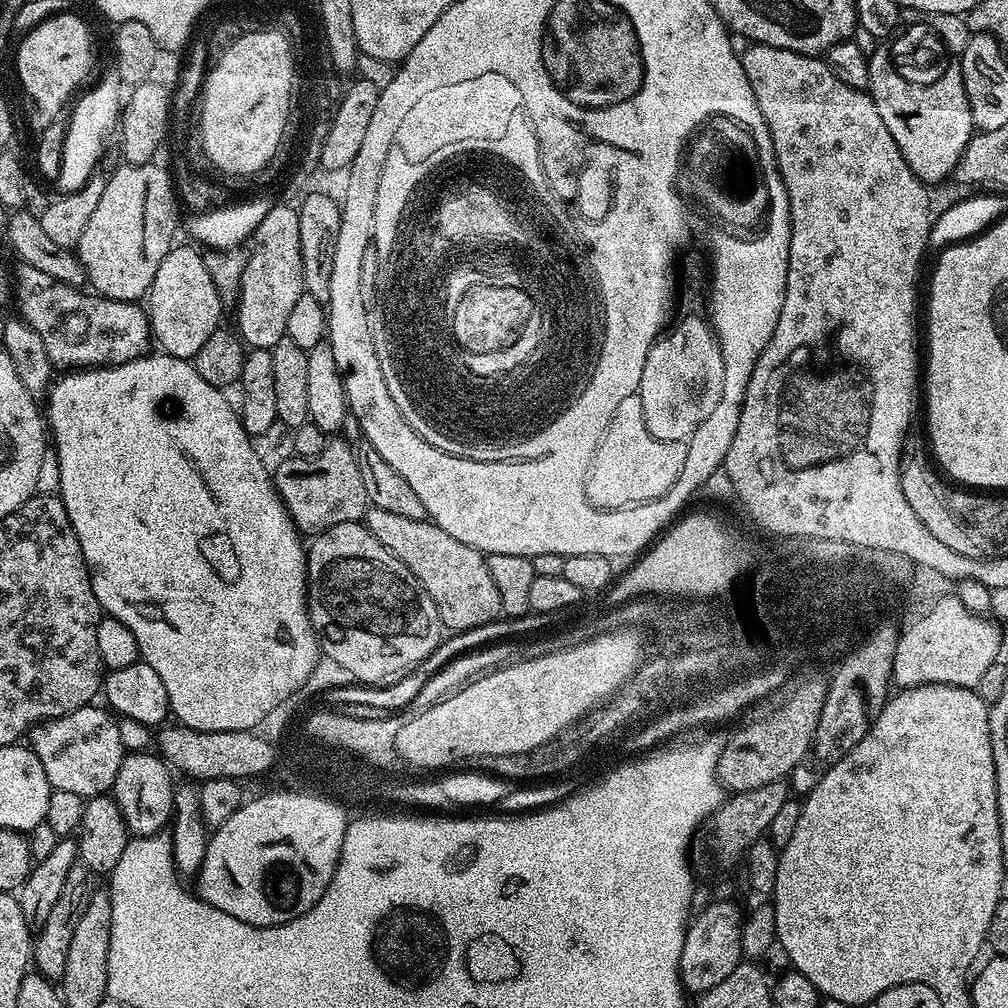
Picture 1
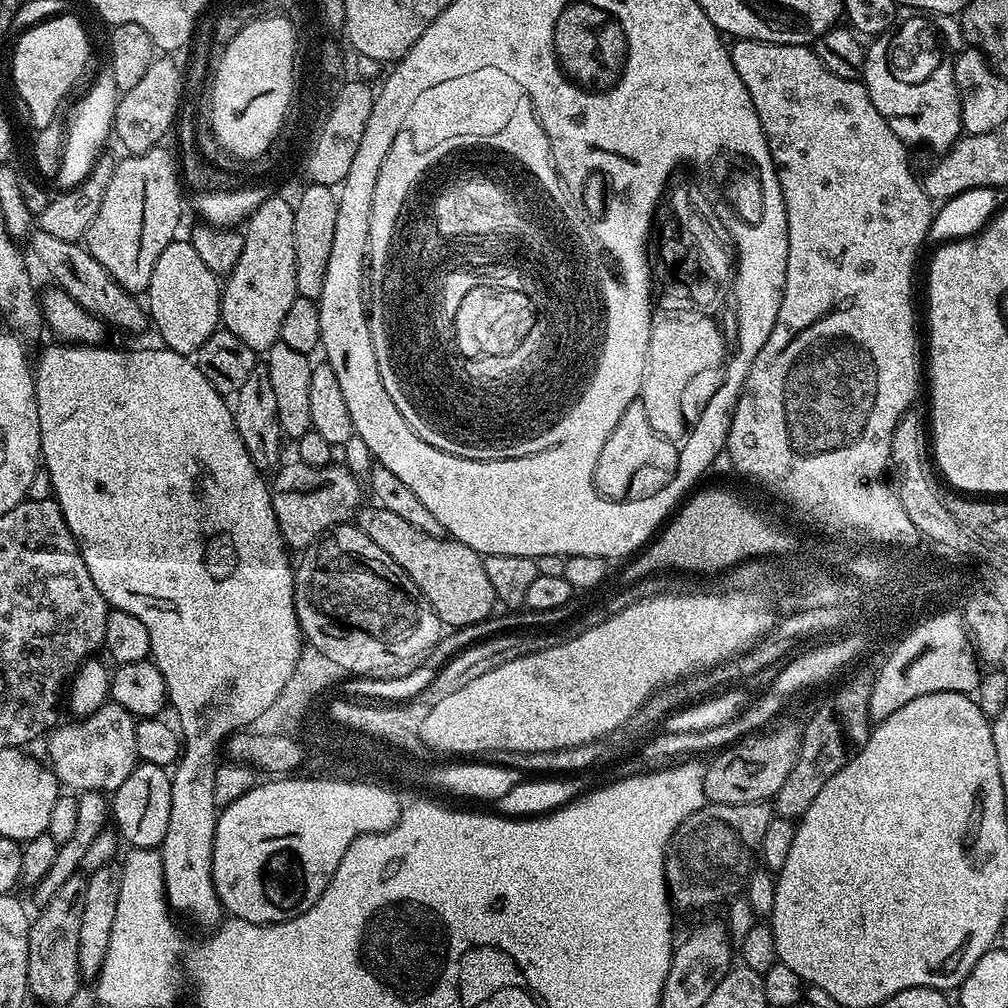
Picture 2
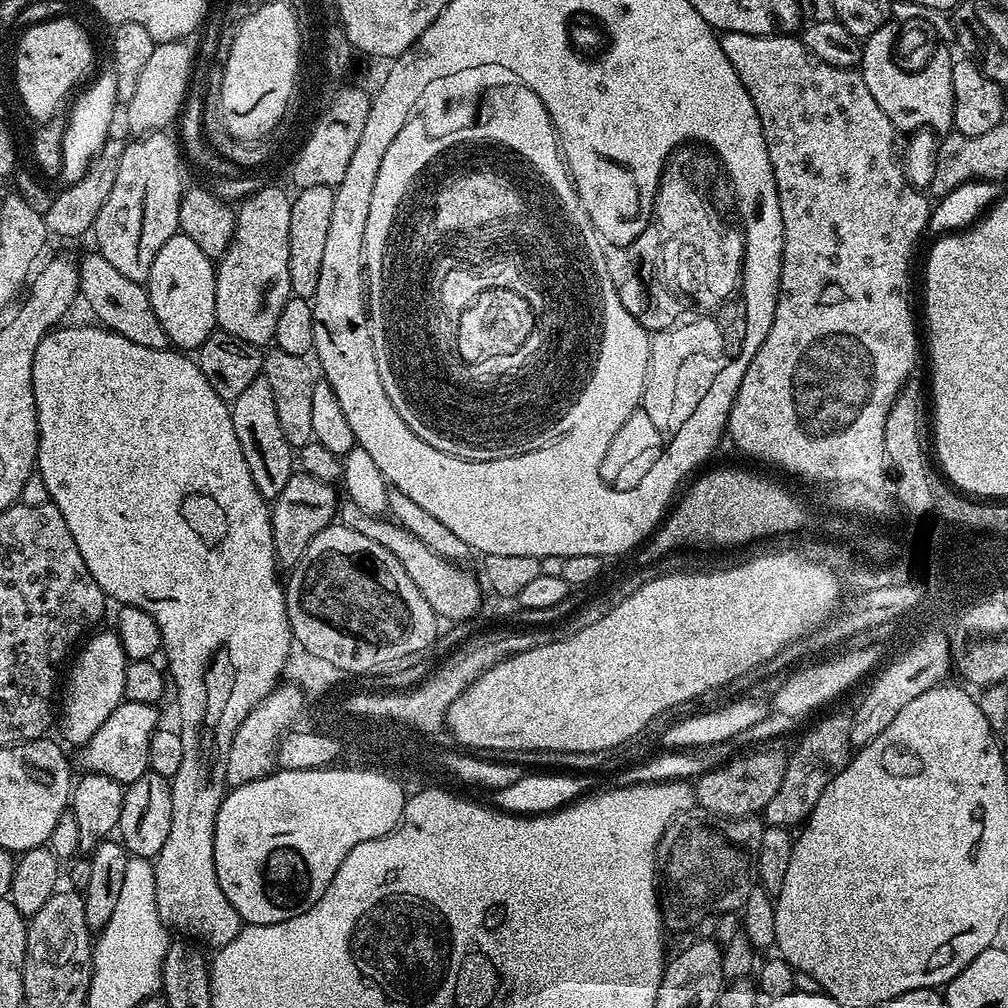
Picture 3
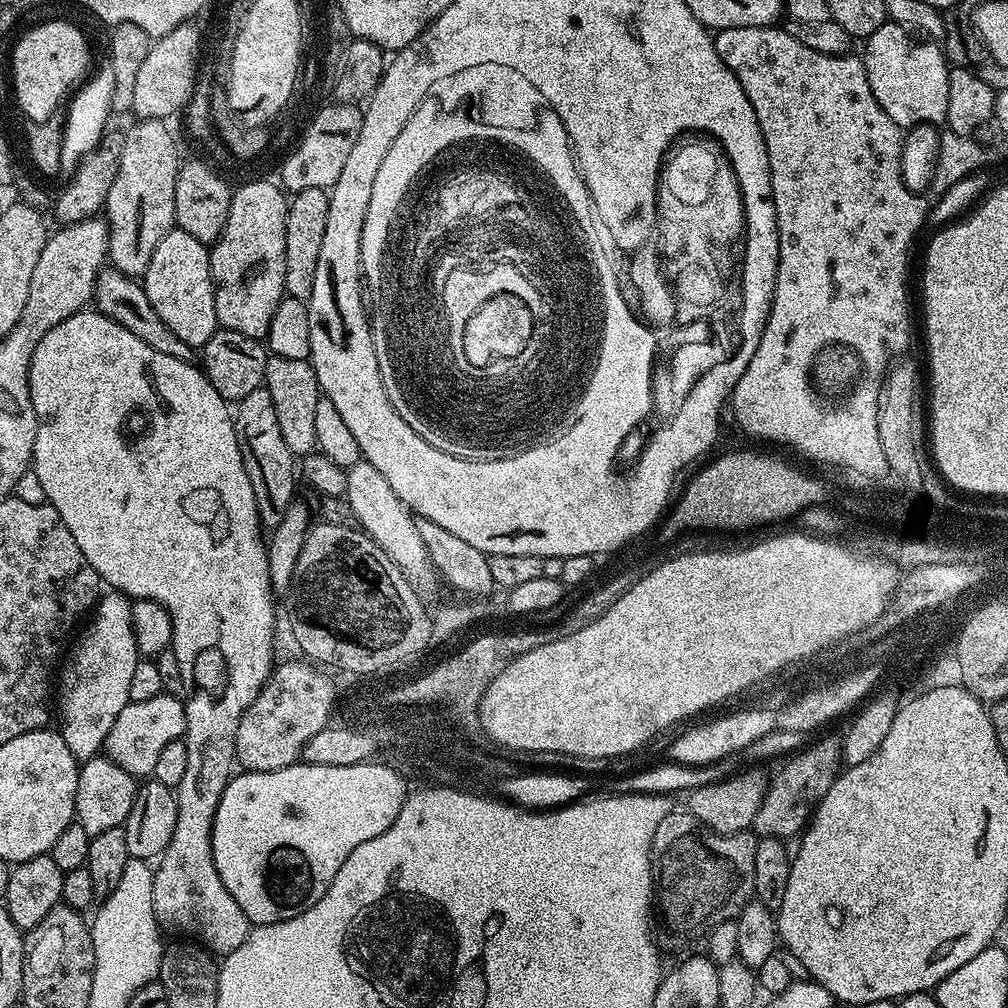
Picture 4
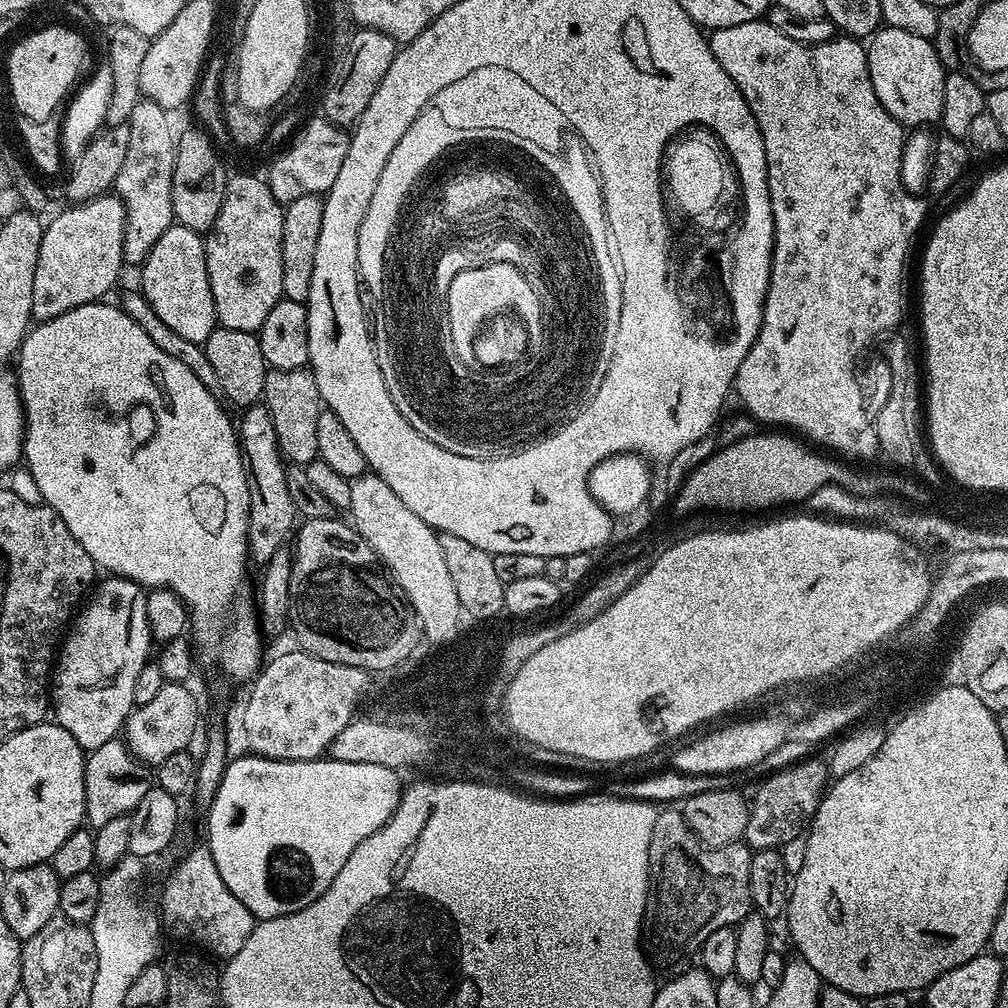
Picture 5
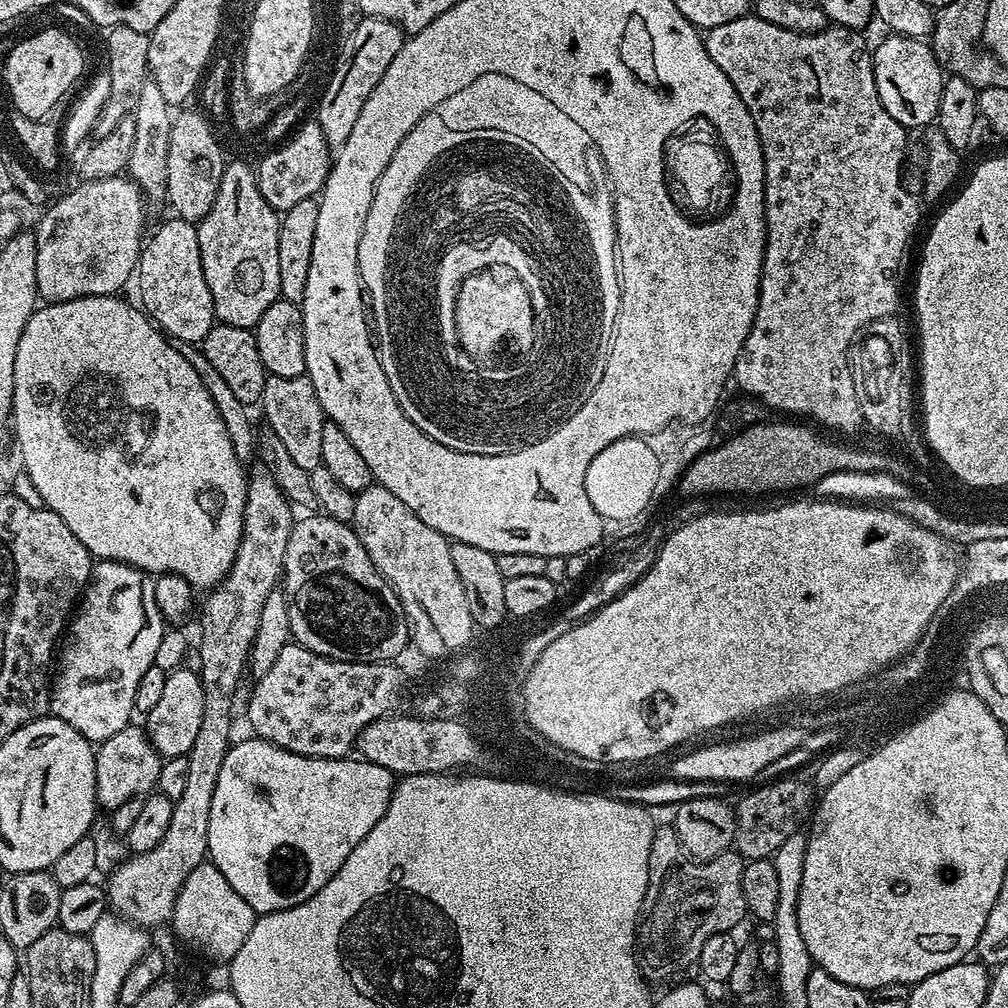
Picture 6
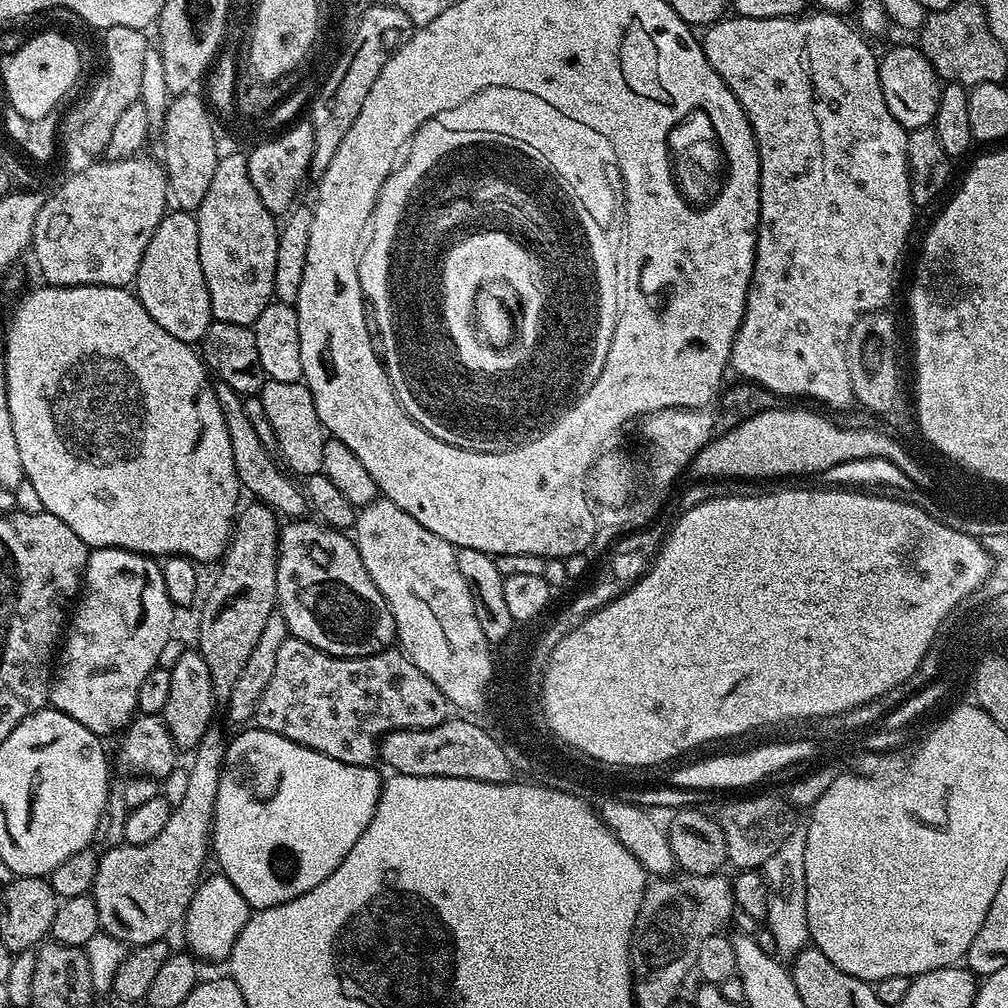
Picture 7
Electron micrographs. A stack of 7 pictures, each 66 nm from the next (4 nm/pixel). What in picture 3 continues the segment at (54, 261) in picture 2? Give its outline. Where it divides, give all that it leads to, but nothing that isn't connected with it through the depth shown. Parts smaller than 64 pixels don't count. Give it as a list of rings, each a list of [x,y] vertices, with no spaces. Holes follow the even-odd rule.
[[[95,250],[85,260],[79,261],[80,265],[80,291],[82,300],[88,303],[88,308],[97,316],[103,327],[111,332],[122,334],[122,338],[130,338],[130,342],[138,342],[138,346],[147,348],[169,347],[166,330],[162,330],[162,322],[158,322],[158,314],[154,314],[154,306],[150,306],[148,289],[139,280],[126,278],[102,254]]]

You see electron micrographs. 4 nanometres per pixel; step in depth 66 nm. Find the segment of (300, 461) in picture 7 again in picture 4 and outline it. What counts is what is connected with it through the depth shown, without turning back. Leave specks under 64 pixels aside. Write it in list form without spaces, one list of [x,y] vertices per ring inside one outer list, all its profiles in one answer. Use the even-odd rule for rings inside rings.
[[[269,355],[265,362],[263,387],[268,389],[270,398],[274,398],[274,415],[278,417],[278,426],[286,446],[290,446],[293,457],[305,456],[307,452],[317,451],[314,438],[314,418],[318,402],[322,399],[320,383],[316,372],[308,360],[282,358]]]

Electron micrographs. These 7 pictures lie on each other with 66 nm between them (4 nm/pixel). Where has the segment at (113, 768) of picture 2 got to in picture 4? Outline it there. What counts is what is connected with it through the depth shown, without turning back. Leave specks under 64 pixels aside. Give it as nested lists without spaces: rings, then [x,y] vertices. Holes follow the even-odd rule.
[[[168,695],[146,698],[146,702],[128,703],[122,714],[118,714],[118,722],[110,726],[110,734],[104,739],[103,751],[108,759],[122,766],[122,770],[134,777],[151,777],[154,766],[158,766],[158,758],[162,758],[162,750],[170,746],[170,742],[181,739],[186,730],[184,700]]]

